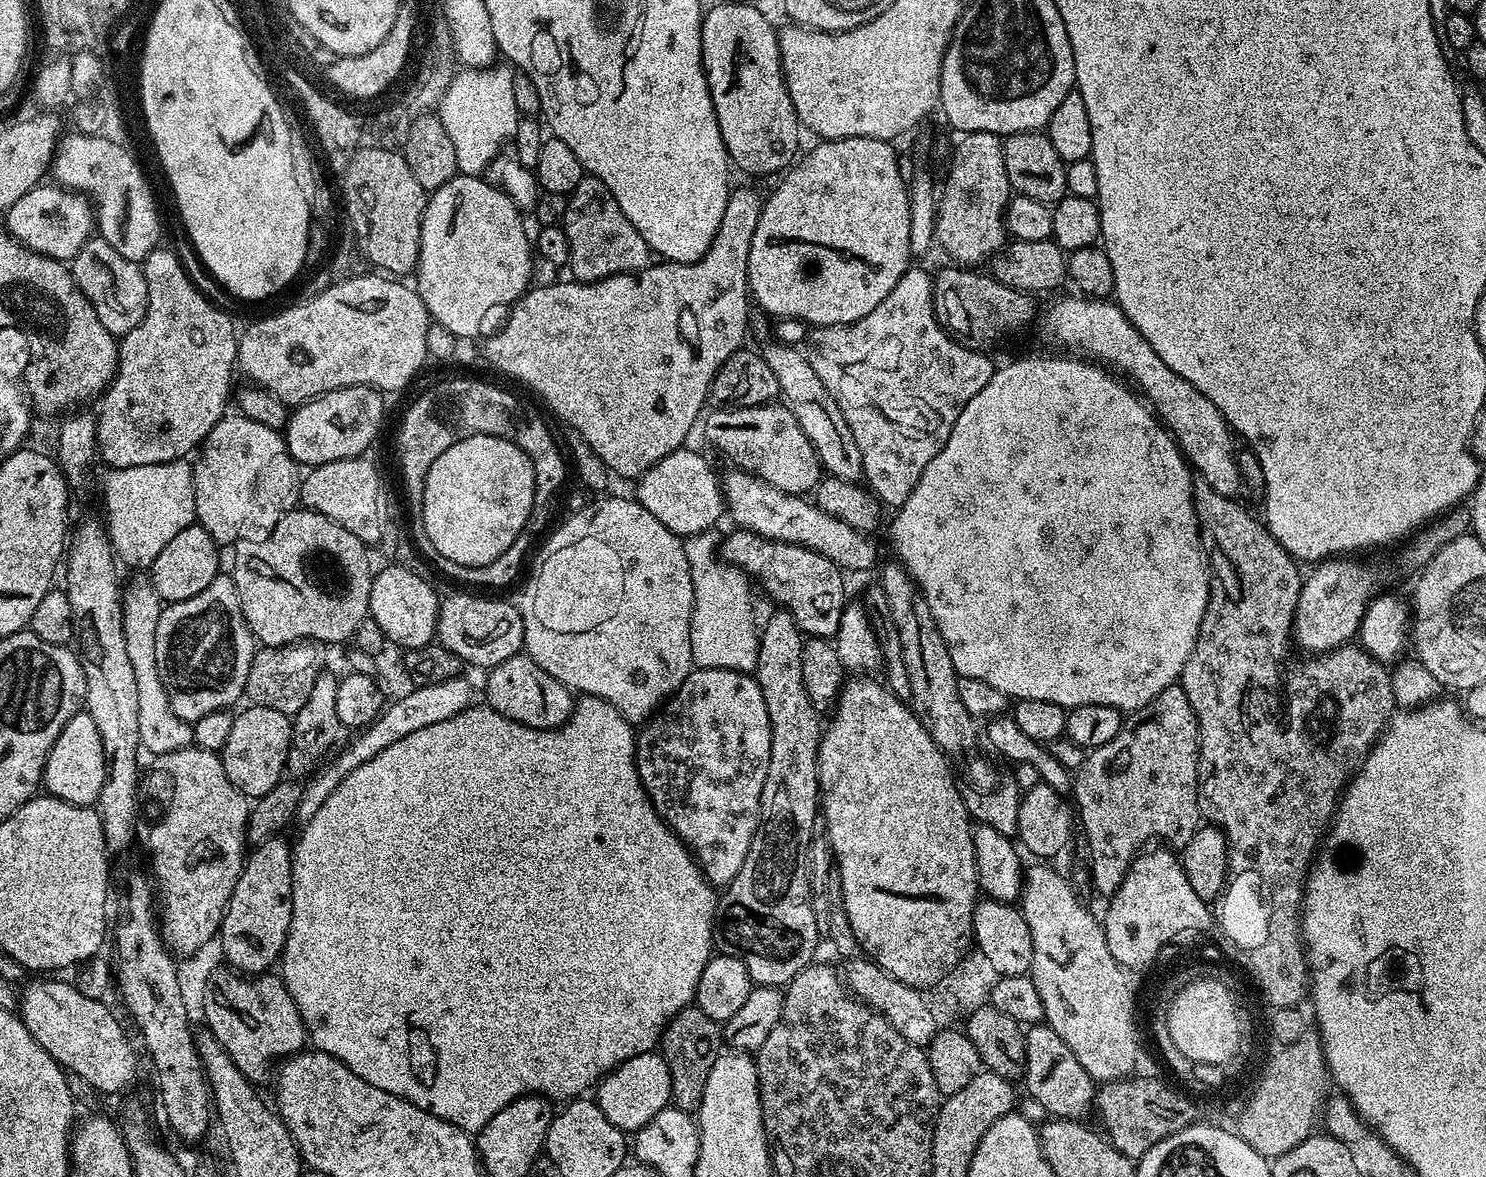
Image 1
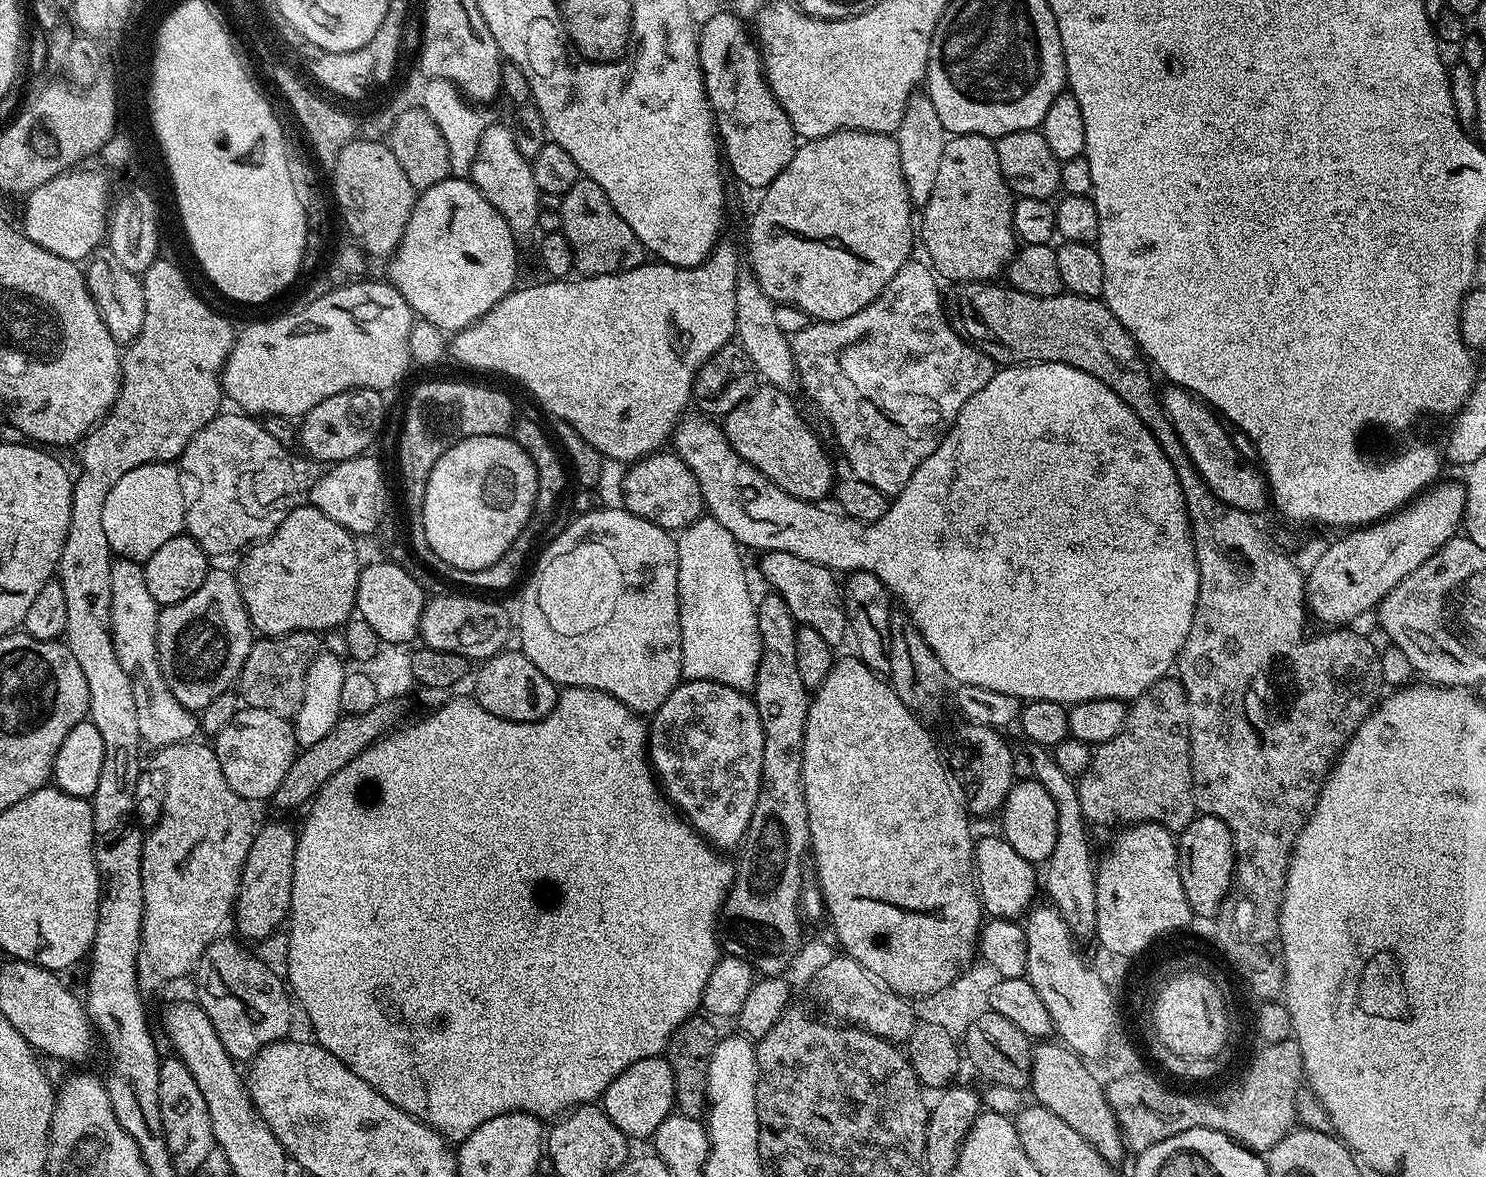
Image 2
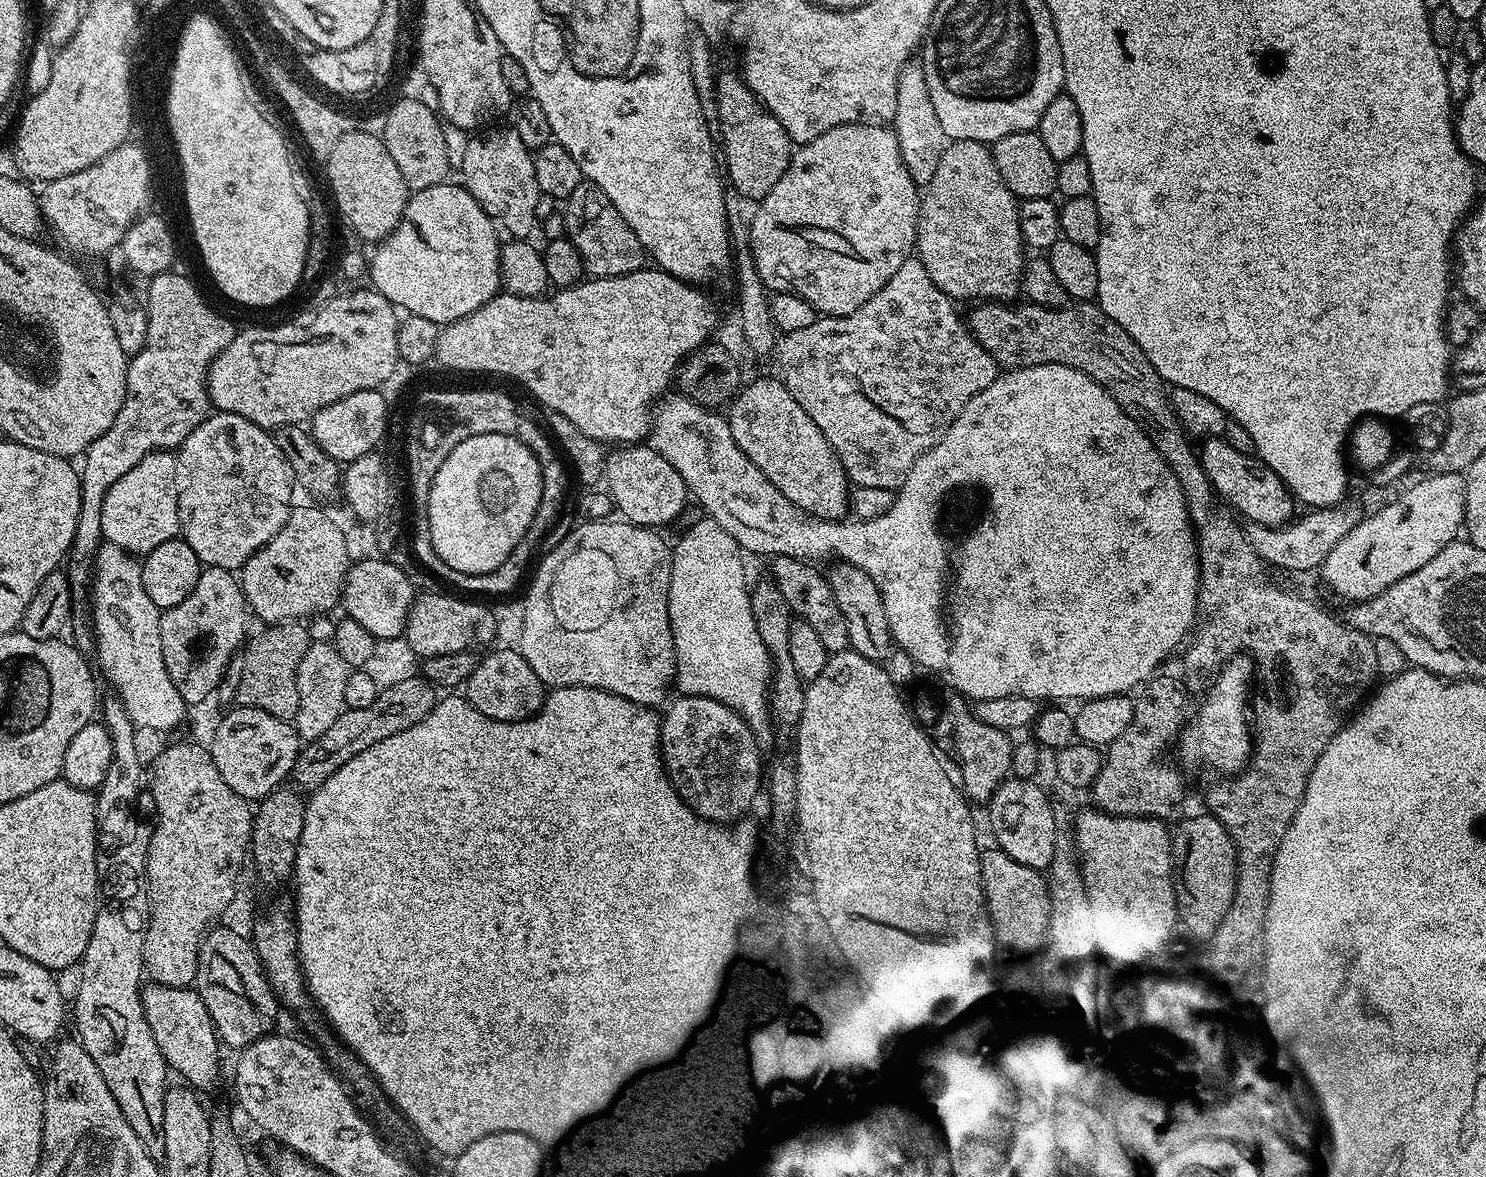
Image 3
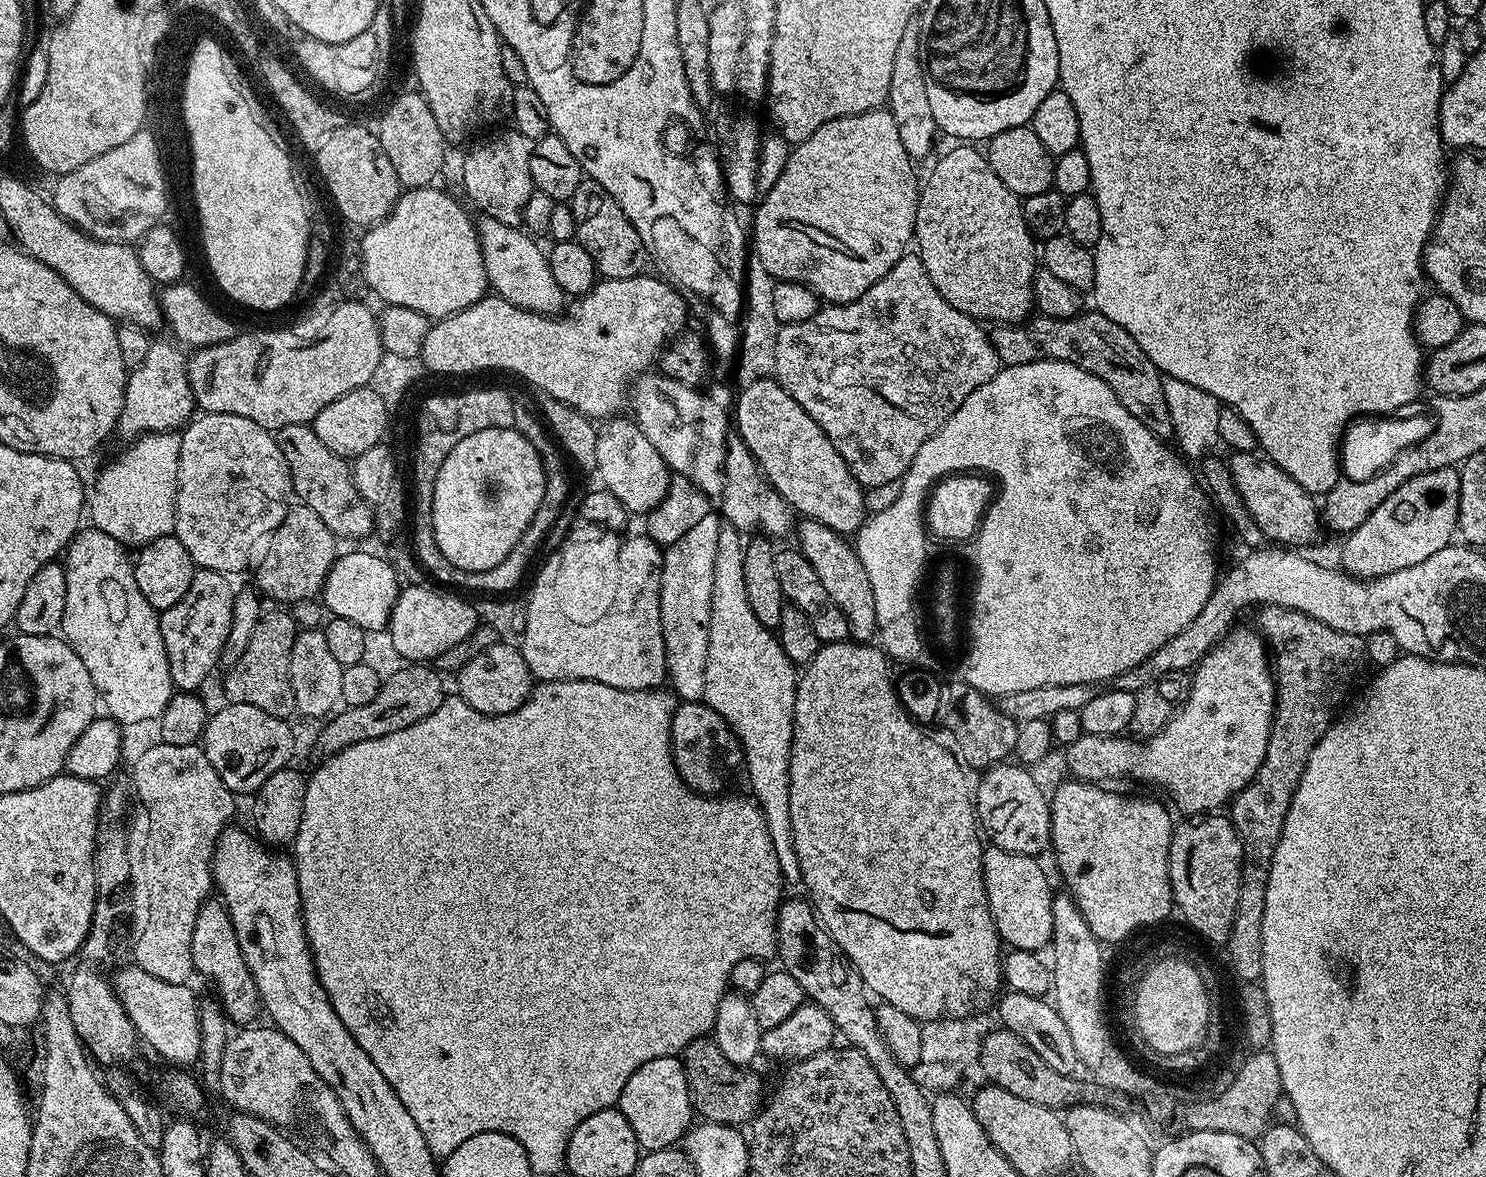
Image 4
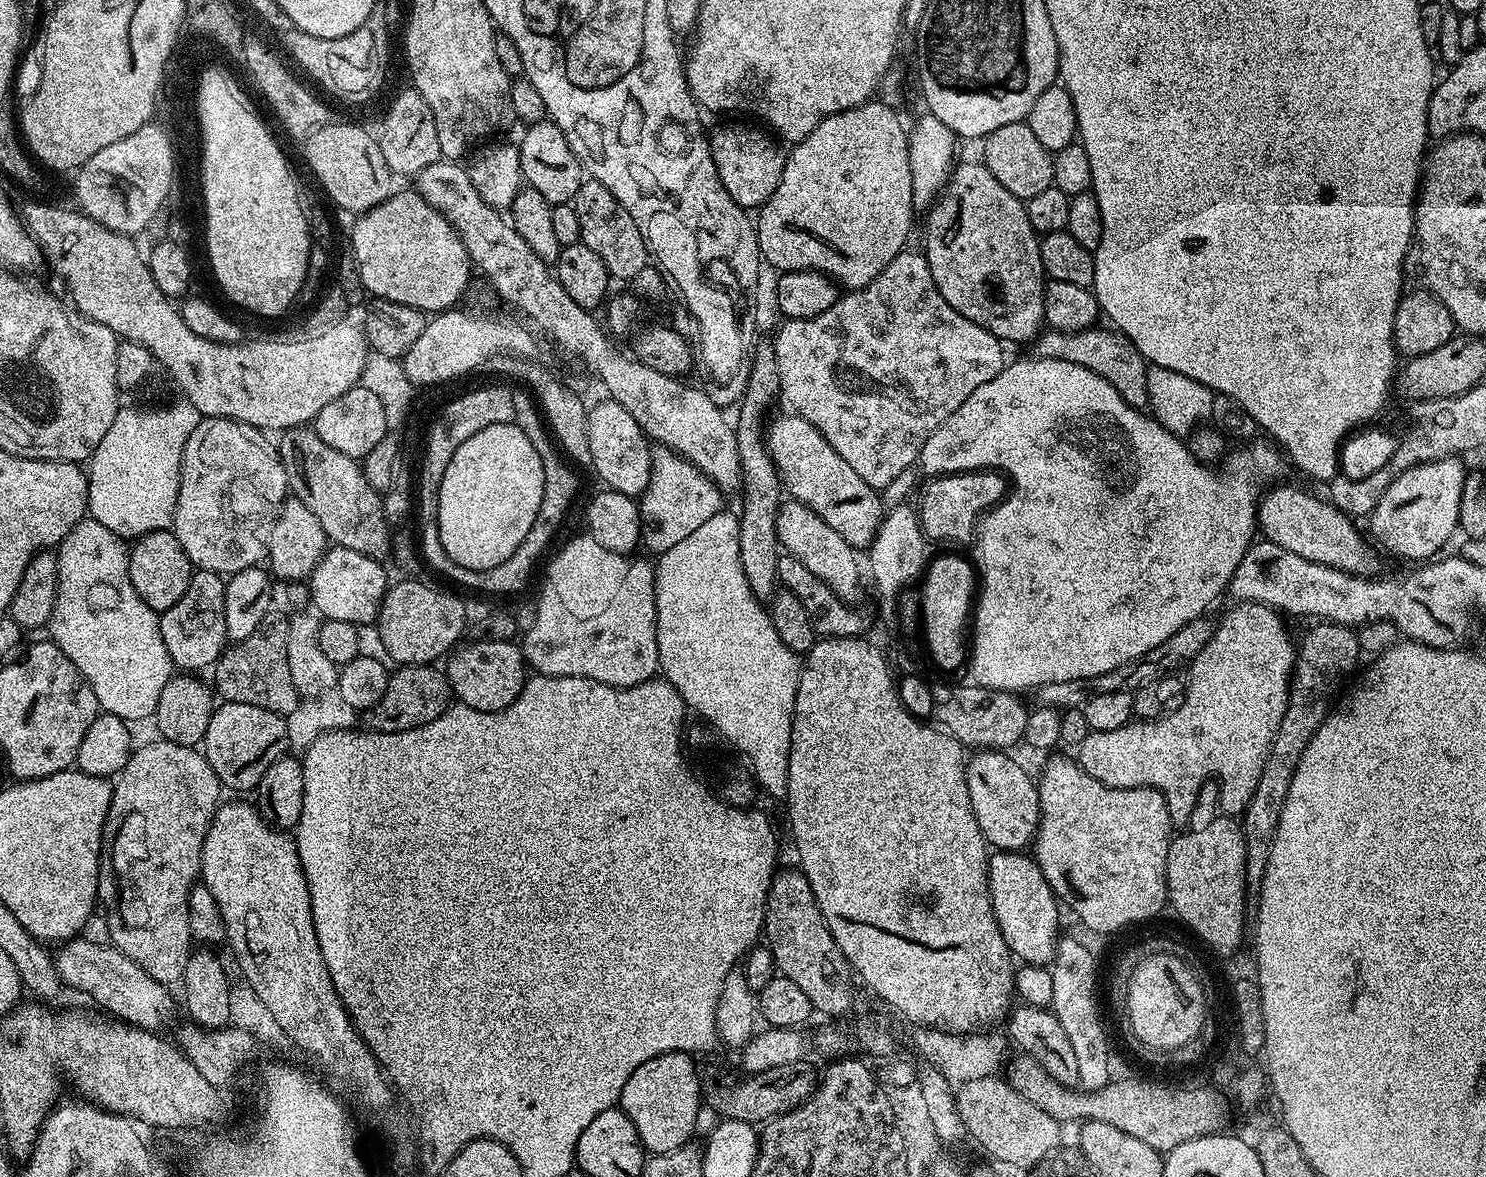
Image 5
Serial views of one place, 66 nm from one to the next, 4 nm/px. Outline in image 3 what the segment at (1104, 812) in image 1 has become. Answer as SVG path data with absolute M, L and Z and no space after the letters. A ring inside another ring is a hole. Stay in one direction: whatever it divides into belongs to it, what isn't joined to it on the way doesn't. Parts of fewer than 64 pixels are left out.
M1156 678L1139 689L1135 702L1130 726L1126 726L1126 730L1113 744L1107 745L1103 753L1100 772L1092 784L1090 795L1096 799L1095 807L1102 812L1116 816L1150 816L1155 820L1172 822L1184 804L1184 776L1174 765L1164 761L1164 755L1168 752L1168 744L1175 745L1186 727L1184 692L1174 681Z

